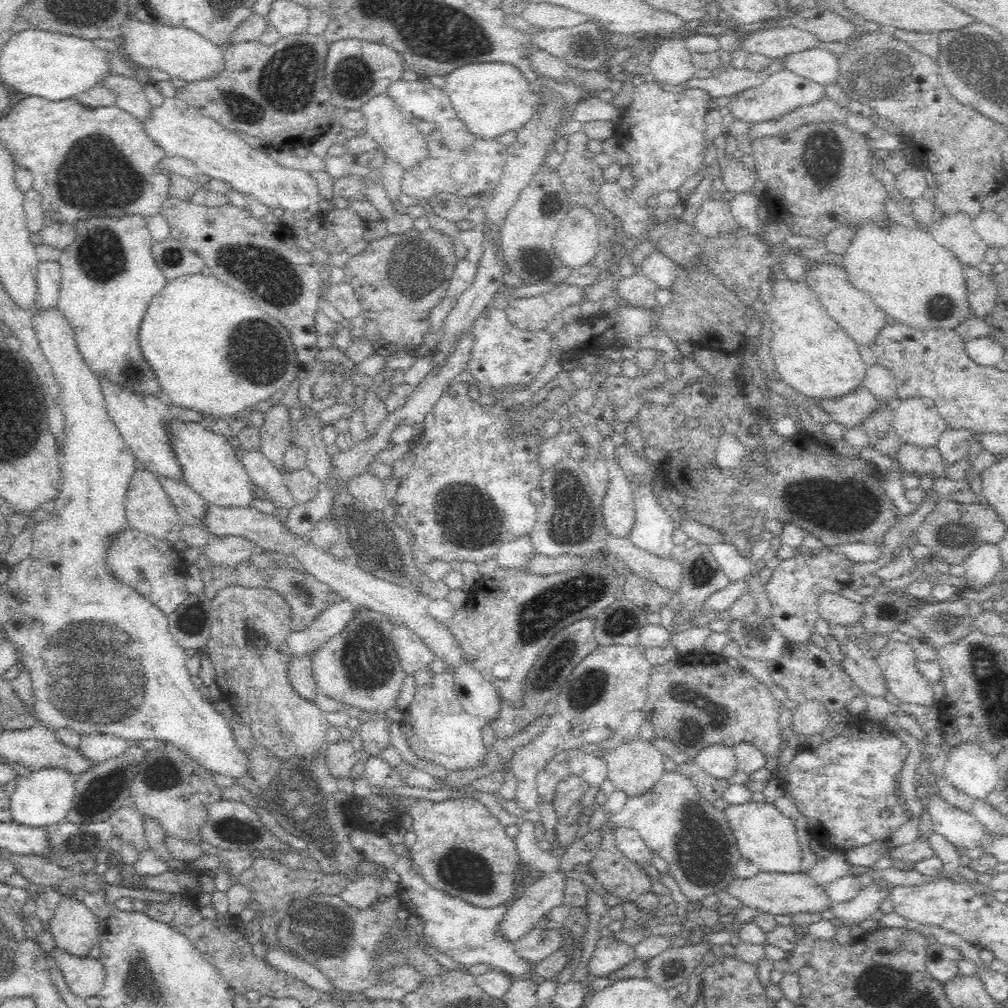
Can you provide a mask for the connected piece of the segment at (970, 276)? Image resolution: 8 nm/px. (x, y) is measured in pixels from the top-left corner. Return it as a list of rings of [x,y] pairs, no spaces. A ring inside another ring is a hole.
[[[964,267],[963,274],[971,314],[978,319],[984,319],[994,310],[997,287],[990,276],[978,267]]]

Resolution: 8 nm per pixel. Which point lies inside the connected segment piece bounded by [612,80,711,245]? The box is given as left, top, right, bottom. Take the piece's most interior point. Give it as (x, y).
(663, 132)

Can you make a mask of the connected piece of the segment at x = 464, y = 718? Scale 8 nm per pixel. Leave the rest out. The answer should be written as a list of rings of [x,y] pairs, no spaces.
[[[450,672],[433,675],[428,684],[417,687],[414,700],[403,712],[399,722],[406,735],[406,746],[420,760],[440,765],[448,772],[478,768],[488,756],[483,744],[485,724],[478,717],[464,711],[454,691],[454,680]]]

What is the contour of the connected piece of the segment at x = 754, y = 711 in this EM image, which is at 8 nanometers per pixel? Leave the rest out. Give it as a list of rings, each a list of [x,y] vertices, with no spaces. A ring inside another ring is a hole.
[[[676,660],[652,666],[648,684],[648,702],[644,706],[646,724],[654,728],[655,737],[669,743],[671,750],[694,760],[704,748],[722,744],[729,748],[742,743],[752,744],[768,759],[766,769],[777,770],[783,740],[779,731],[779,703],[769,688],[757,678],[733,670],[724,662],[690,664]],[[666,712],[666,714],[660,714]]]

